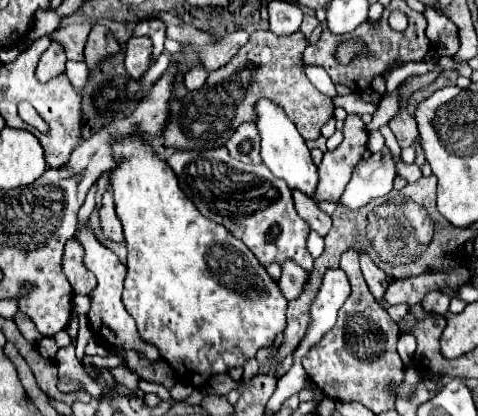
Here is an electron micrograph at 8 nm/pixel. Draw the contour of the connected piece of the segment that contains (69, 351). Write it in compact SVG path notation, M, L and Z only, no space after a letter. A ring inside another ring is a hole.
M69 344L65 348L59 348L57 352L57 368L59 368L59 390L61 392L71 392L71 390L77 390L77 388L85 388L95 400L99 400L99 394L103 392L103 386L99 382L95 382L85 366L77 360L75 356L75 346Z

